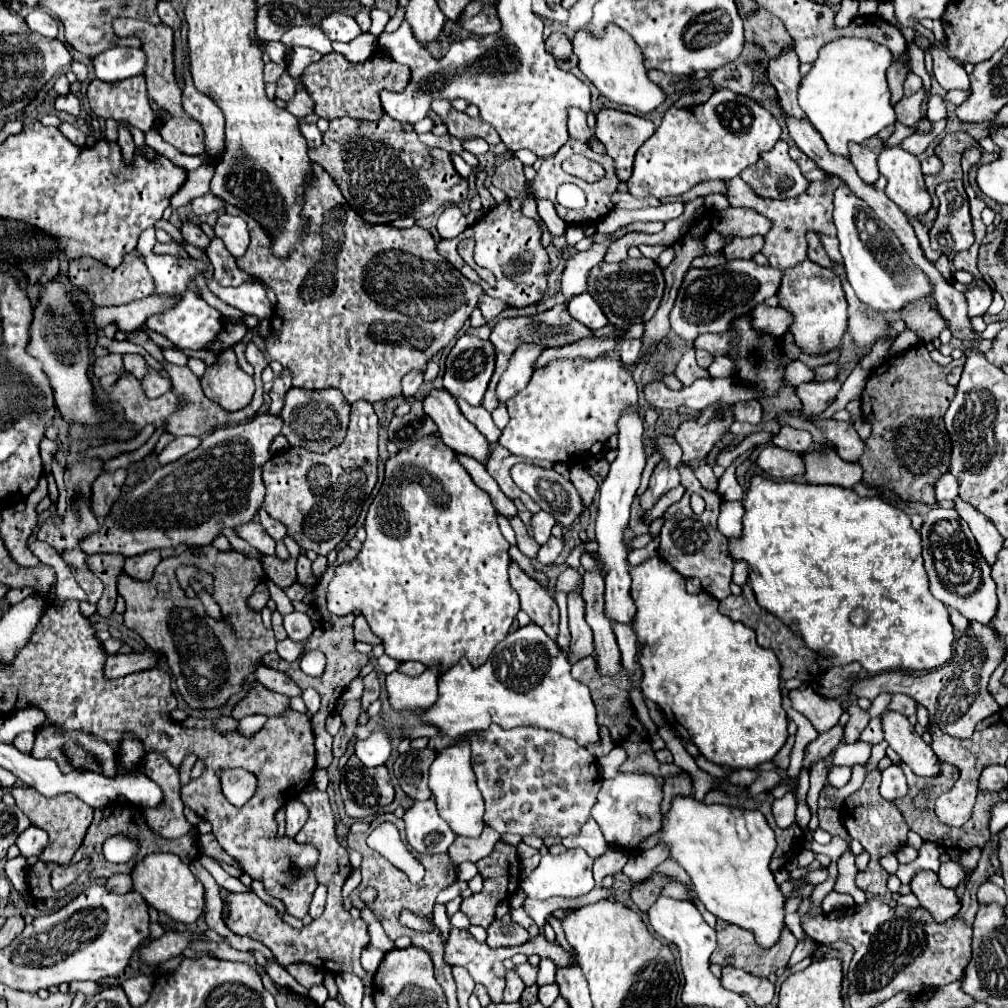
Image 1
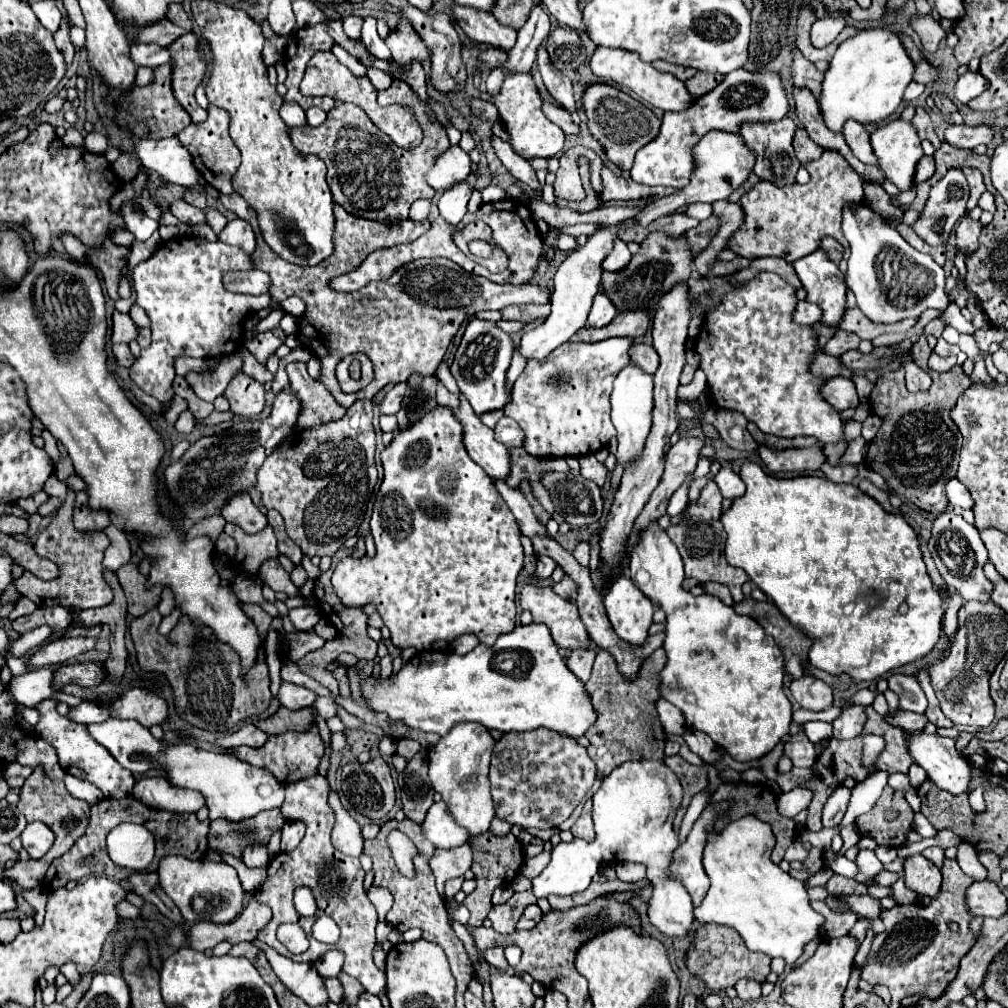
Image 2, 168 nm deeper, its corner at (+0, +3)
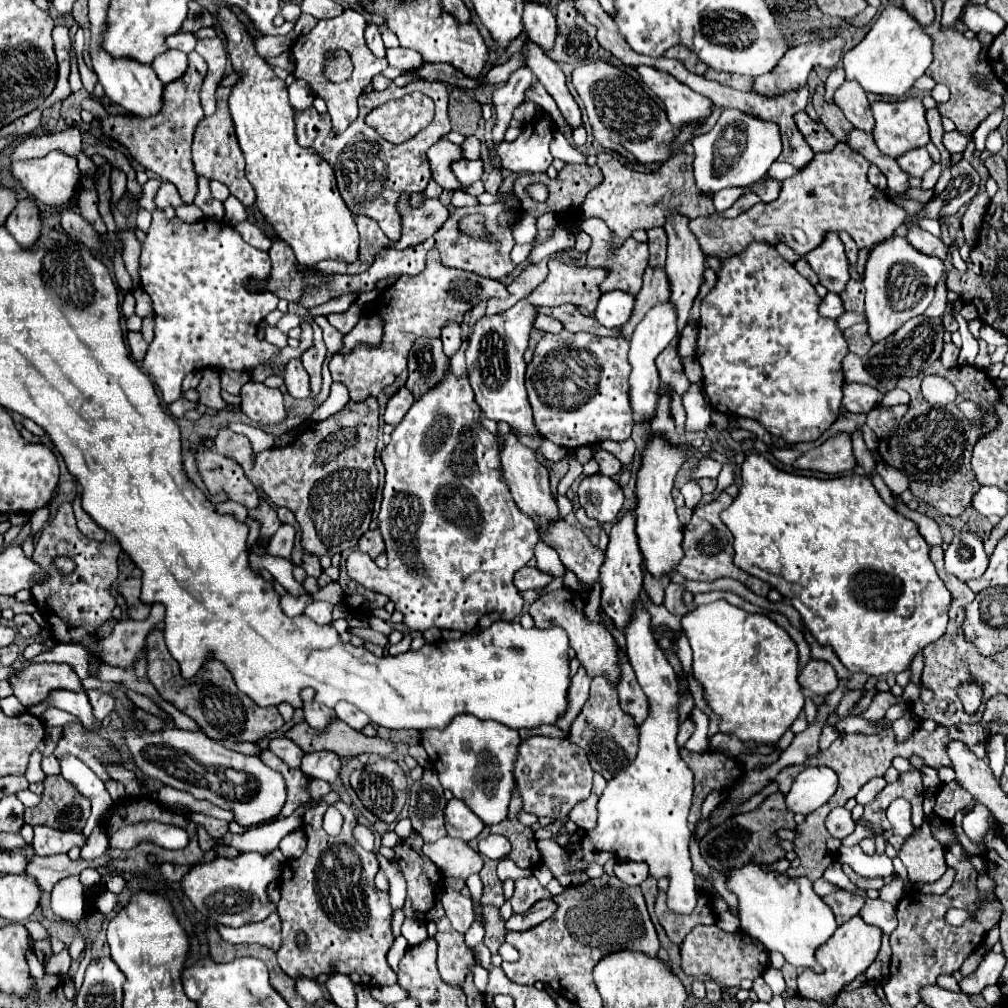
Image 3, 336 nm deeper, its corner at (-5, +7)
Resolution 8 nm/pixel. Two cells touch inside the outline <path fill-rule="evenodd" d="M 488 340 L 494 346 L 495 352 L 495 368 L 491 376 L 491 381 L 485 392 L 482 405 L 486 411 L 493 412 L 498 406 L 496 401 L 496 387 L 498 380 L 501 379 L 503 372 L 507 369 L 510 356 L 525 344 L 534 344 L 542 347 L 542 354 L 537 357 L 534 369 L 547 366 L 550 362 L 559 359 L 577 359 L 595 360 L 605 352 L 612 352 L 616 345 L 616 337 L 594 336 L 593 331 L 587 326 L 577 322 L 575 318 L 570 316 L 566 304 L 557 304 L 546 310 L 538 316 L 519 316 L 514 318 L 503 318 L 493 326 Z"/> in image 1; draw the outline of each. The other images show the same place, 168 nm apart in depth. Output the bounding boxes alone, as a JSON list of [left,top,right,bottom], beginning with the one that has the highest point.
[[482,304,594,413],[534,336,616,369]]

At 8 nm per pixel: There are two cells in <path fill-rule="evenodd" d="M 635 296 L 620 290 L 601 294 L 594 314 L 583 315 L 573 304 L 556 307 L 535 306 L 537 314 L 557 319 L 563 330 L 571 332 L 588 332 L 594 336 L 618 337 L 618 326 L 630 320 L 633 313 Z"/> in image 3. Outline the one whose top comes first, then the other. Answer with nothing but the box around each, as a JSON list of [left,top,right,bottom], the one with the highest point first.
[[593,290,635,329],[535,304,621,337]]

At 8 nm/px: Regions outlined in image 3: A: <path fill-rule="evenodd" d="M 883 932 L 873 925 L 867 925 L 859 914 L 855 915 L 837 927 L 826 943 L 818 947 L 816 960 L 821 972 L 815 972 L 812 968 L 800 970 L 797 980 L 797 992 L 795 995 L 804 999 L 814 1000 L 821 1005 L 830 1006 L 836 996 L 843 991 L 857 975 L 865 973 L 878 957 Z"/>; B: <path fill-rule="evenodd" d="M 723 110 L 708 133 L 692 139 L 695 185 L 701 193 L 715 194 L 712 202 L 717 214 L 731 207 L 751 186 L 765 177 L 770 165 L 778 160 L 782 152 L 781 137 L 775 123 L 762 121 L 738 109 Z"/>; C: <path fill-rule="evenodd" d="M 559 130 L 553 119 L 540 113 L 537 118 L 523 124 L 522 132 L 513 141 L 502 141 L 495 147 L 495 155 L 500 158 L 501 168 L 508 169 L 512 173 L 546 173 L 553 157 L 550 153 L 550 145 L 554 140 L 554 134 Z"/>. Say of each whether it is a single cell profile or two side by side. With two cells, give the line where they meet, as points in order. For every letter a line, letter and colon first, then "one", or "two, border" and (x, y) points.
A: one
B: two, border (748, 189), (746, 187), (726, 187), (714, 193)
C: one

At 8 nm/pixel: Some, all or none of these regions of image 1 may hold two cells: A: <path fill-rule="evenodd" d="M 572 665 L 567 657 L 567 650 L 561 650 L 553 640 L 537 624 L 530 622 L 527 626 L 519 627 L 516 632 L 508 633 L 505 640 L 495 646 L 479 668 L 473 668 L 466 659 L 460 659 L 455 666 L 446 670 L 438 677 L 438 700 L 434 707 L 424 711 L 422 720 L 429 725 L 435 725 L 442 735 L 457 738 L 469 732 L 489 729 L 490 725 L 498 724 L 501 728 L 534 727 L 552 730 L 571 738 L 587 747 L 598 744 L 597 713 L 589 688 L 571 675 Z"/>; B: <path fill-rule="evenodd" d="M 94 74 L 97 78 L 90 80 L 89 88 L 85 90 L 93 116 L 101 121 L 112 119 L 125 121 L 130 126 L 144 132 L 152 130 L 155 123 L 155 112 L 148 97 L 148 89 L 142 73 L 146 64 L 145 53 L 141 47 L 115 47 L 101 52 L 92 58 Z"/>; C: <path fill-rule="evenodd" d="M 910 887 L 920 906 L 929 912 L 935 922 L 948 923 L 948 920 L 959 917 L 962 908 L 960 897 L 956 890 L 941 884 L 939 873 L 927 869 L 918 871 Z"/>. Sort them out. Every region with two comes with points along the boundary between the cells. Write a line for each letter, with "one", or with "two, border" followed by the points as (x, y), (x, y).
A: one
B: two, border (141, 75), (133, 75), (118, 81), (97, 79)
C: one

